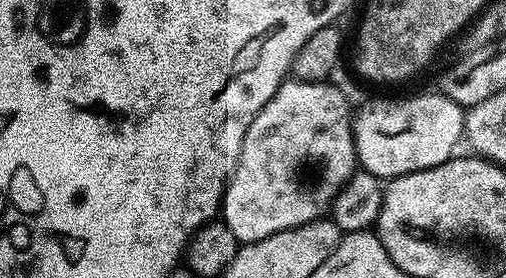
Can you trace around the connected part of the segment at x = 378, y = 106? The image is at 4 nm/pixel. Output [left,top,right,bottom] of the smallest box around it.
[352,95,466,181]

